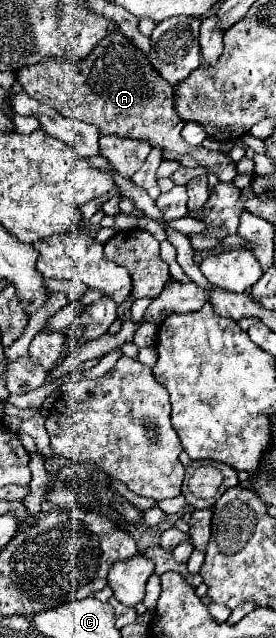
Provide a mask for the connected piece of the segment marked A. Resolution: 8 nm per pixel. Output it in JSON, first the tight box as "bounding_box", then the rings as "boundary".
{"bounding_box":[17,29,237,183],"boundary":[[[119,29],[105,37],[85,59],[49,59],[21,69],[17,81],[29,97],[57,109],[65,117],[95,125],[101,135],[147,141],[151,147],[163,149],[165,159],[179,161],[183,167],[205,167],[223,183],[231,183],[237,175],[235,163],[229,155],[207,151],[205,147],[193,147],[183,141],[183,121],[173,109],[171,87],[159,77],[159,73],[155,73],[149,59],[139,53]]]}

